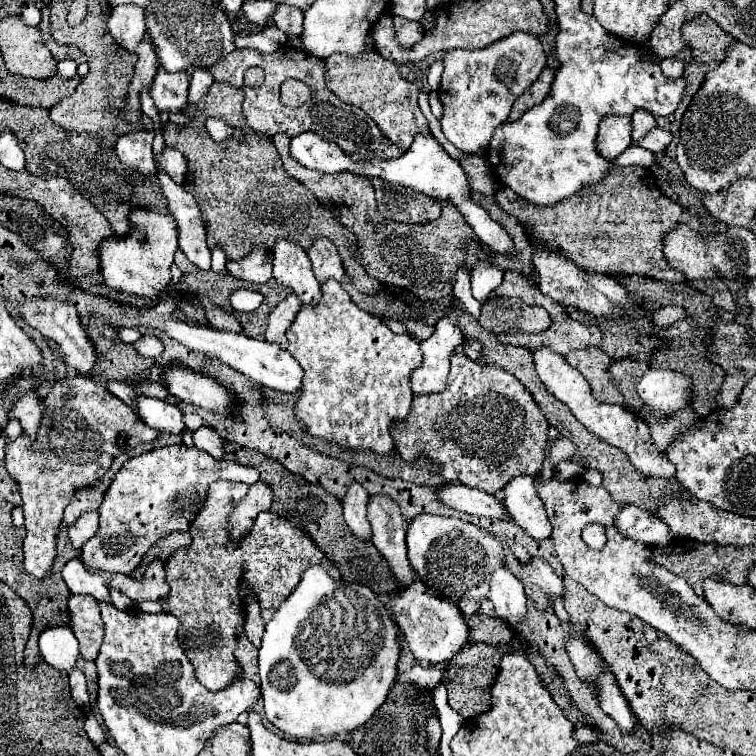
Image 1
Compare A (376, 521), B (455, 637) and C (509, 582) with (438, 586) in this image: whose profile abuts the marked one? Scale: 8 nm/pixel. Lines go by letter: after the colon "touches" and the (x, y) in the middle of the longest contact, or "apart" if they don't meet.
A: touches (407, 548)
B: touches (434, 593)
C: touches (489, 580)

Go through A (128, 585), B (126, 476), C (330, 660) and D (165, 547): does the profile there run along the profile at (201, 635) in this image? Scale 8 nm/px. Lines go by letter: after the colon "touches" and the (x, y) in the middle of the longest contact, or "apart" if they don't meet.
A: touches (169, 587)
B: touches (204, 500)
C: touches (296, 586)
D: touches (182, 547)

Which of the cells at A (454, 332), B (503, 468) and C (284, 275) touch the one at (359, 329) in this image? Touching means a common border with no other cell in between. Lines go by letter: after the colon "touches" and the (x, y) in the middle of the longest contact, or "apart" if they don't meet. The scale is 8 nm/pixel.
A: touches (416, 368)
B: touches (399, 421)
C: touches (319, 300)

